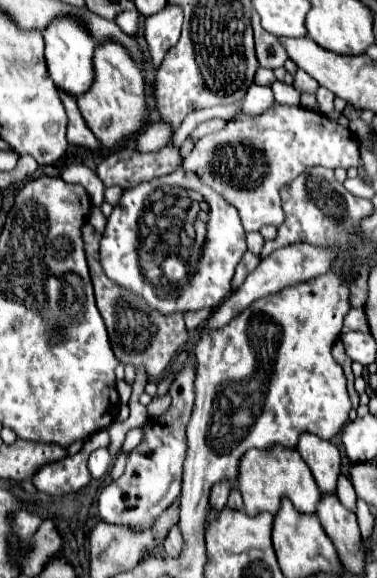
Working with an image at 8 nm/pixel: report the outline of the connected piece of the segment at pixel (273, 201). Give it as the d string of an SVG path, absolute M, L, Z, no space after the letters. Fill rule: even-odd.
M274 103L256 117L238 111L222 131L198 139L192 153L182 161L182 167L198 173L206 185L214 187L226 201L232 201L246 231L260 231L264 225L282 225L280 187L286 181L292 181L312 165L326 165L330 169L358 167L360 149L356 143L350 129L332 123L318 111Z

